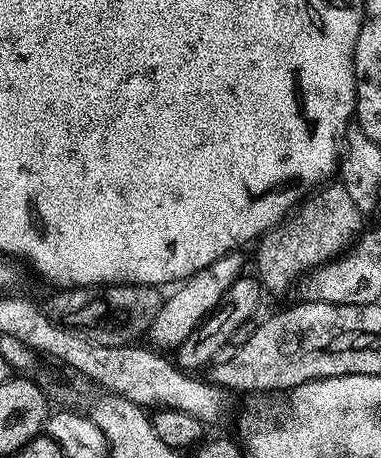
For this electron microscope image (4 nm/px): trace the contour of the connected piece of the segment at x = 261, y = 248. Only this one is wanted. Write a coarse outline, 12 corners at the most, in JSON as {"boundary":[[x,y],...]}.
{"boundary":[[319,186],[257,240],[257,278],[299,276],[347,250],[363,208]]}

